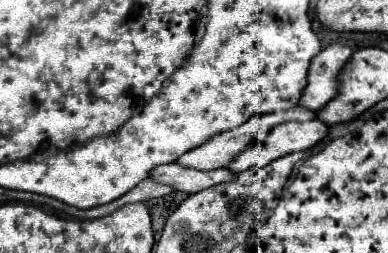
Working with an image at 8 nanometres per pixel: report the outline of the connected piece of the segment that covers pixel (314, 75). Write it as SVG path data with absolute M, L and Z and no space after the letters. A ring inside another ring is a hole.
M332 43L326 49L322 49L310 61L308 83L298 99L298 105L312 111L322 109L322 105L330 101L330 97L336 95L336 89L338 89L336 77L350 55L352 55L350 47L340 45L340 43Z

